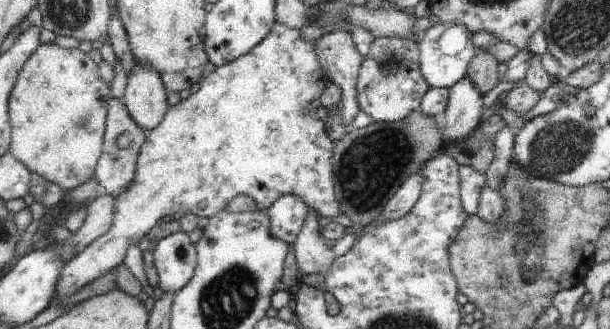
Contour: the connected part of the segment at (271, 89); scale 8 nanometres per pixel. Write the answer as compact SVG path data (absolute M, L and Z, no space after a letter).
M279 20L273 32L253 52L205 76L188 99L180 100L171 107L157 130L148 132L135 182L131 190L127 190L117 201L115 226L107 236L90 244L68 262L61 274L53 306L62 306L63 300L73 298L97 278L119 268L127 260L131 246L137 246L147 234L151 234L153 228L162 222L161 218L179 212L185 216L193 213L212 219L243 194L251 196L261 206L261 211L267 212L283 196L295 195L301 196L322 216L341 216L334 168L336 141L329 134L328 124L317 119L317 112L323 106L321 96L332 81L332 76L321 64L317 40L305 40L301 29L291 28Z

